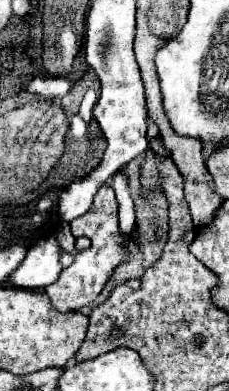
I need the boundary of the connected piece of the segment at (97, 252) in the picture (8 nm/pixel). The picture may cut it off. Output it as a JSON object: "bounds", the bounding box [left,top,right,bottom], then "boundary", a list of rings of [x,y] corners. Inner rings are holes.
{"bounds":[48,185,128,313],"boundary":[[[102,185],[100,191],[94,195],[94,203],[92,203],[90,211],[84,213],[82,217],[74,219],[70,223],[70,227],[72,227],[74,237],[88,237],[92,241],[92,247],[82,251],[80,255],[74,255],[72,265],[62,269],[58,279],[52,285],[48,285],[48,297],[50,297],[52,305],[64,313],[80,311],[82,307],[90,305],[104,289],[114,267],[128,257],[128,249],[124,247],[128,237],[124,237],[118,231],[118,207],[116,207],[116,195],[114,195],[112,187]]]}

